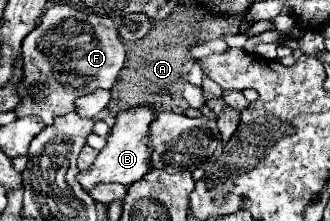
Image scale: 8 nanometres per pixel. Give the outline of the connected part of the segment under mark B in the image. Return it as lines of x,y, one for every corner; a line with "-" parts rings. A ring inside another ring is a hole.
140,106
140,108
132,108
132,110
118,114
116,126
112,128
112,134
106,138
106,148
100,150
100,154
96,156
90,170
78,174
78,182
82,184
82,188
86,188
90,192
90,188
94,188
98,184
110,184
110,182
130,186
130,184
138,182
144,174
148,174
150,148
146,144
146,136
148,136
148,126
152,120
154,120
154,108
150,108
150,106

